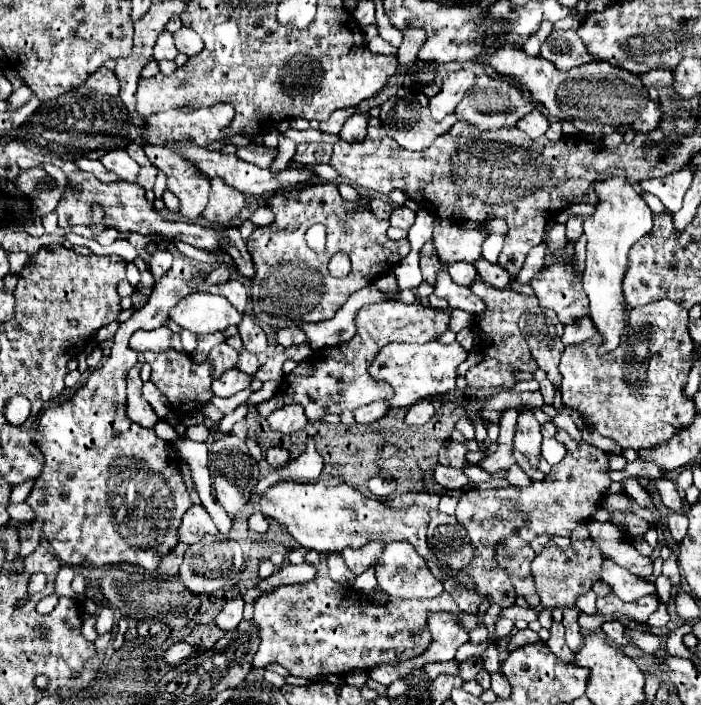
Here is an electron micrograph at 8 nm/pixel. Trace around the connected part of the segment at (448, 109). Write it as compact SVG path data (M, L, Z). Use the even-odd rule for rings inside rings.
M454 71L448 73L442 81L442 89L438 95L434 95L430 99L430 113L432 119L442 121L446 115L454 113L456 105L460 103L460 99L464 97L464 93L472 87L474 83L474 73L470 71Z

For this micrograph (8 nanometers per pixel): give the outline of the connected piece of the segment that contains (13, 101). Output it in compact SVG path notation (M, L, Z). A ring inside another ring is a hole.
M20 87L20 89L16 89L16 91L12 91L12 95L10 95L10 99L8 99L8 103L10 103L10 111L14 111L14 109L18 109L20 105L24 105L24 101L28 101L32 97L32 91L28 89L28 87Z

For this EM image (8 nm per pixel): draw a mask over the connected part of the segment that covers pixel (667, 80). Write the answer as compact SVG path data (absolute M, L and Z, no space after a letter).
M660 67L656 71L650 71L646 75L640 75L640 79L642 79L642 83L646 87L660 89L660 87L670 87L672 85L672 75L674 75L674 71L664 71L664 67Z

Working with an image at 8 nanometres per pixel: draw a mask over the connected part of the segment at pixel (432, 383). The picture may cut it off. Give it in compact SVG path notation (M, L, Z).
M430 341L424 345L410 345L410 343L390 343L386 345L374 359L374 363L368 367L370 375L374 379L382 379L392 385L394 395L388 399L388 405L392 409L398 407L410 407L420 399L428 399L434 395L444 395L456 389L456 369L462 361L466 361L468 351L458 343L438 343Z

